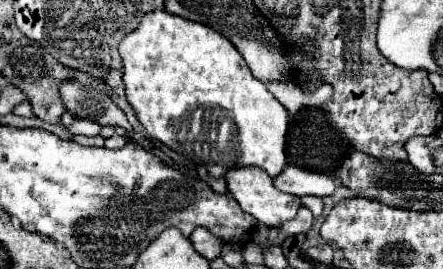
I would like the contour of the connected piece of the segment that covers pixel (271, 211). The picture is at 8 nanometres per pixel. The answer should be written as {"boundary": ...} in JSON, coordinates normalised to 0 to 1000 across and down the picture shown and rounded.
{"boundary":[[[521,628],[508,651],[508,673],[512,673],[517,717],[544,762],[544,777],[567,807],[576,807],[585,829],[603,844],[625,844],[670,807],[679,747],[652,717],[634,717],[630,703],[621,703],[616,665],[594,628]]]}

